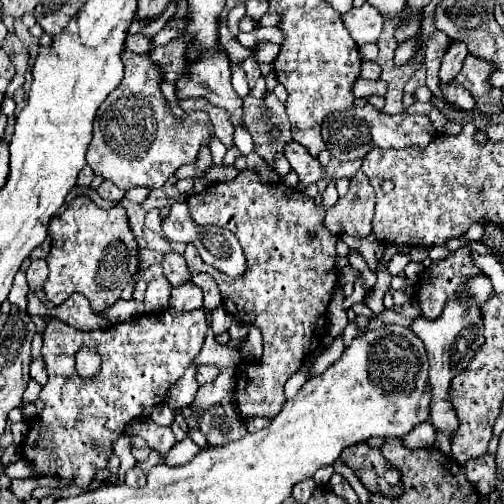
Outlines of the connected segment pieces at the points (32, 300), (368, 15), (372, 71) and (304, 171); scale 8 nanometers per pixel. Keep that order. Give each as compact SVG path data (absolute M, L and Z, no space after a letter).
M32 289L28 291L28 313L30 315L48 315L48 307L44 307L44 303L36 297L36 293Z
M364 3L360 9L348 11L342 19L358 45L376 43L384 27L384 15L380 15L378 9L372 9L368 3Z
M364 61L360 77L362 79L378 79L380 77L380 67L374 61Z
M290 141L286 143L284 149L284 157L290 161L292 171L298 173L300 177L300 185L310 185L310 183L318 183L326 177L324 167L320 165L320 161L316 157L312 157L300 143Z

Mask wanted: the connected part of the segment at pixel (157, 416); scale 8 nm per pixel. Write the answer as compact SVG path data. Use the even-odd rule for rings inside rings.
M160 403L160 405L156 405L156 409L152 409L152 419L154 419L154 423L168 427L174 421L174 415L166 403Z

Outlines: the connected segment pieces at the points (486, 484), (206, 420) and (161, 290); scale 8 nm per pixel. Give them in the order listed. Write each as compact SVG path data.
M482 455L476 459L468 459L464 465L464 475L468 481L478 489L480 495L488 497L496 486L496 461L495 455Z
M220 405L210 407L210 411L204 411L198 423L200 423L200 431L214 447L222 447L230 441L238 441L248 433L246 425L240 419L228 417Z
M158 277L154 281L148 283L146 289L146 313L160 313L164 309L168 309L168 299L170 299L170 289L172 285L168 285L166 277Z

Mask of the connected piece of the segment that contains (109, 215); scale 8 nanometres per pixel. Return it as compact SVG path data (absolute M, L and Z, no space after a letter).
M76 197L58 219L52 219L48 233L54 239L50 255L46 257L50 275L48 275L48 281L44 283L44 293L50 303L60 305L62 301L66 301L68 295L78 291L88 297L92 309L104 311L110 305L114 305L120 299L120 293L126 289L126 285L132 283L132 275L136 273L136 265L138 265L138 257L136 257L138 243L134 241L134 235L126 223L124 209L112 207L110 211L104 211L98 205L94 205L88 197Z

